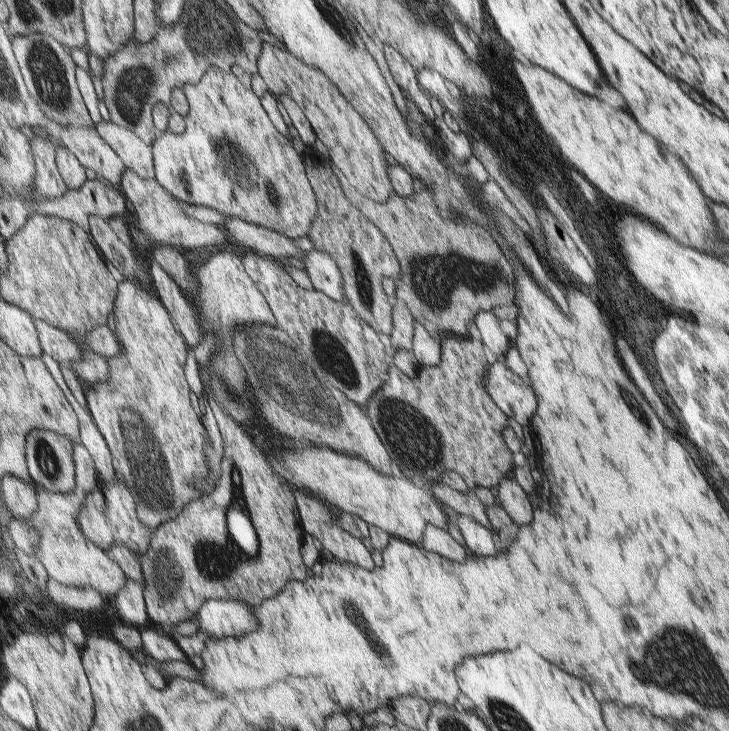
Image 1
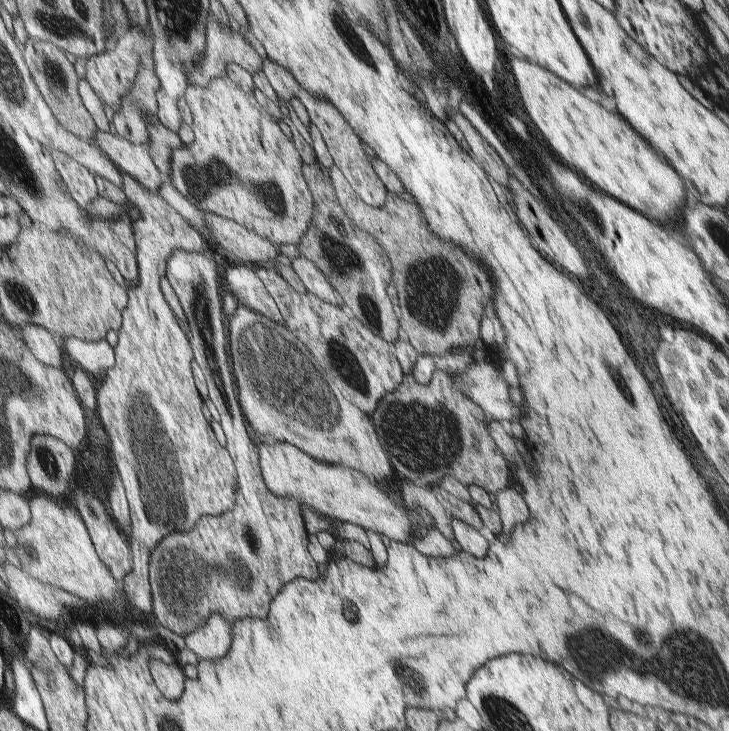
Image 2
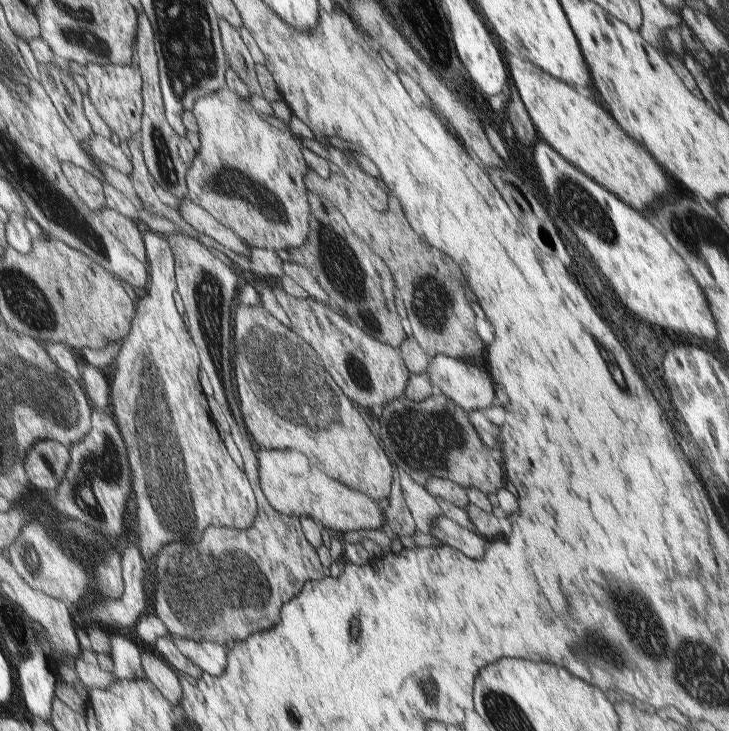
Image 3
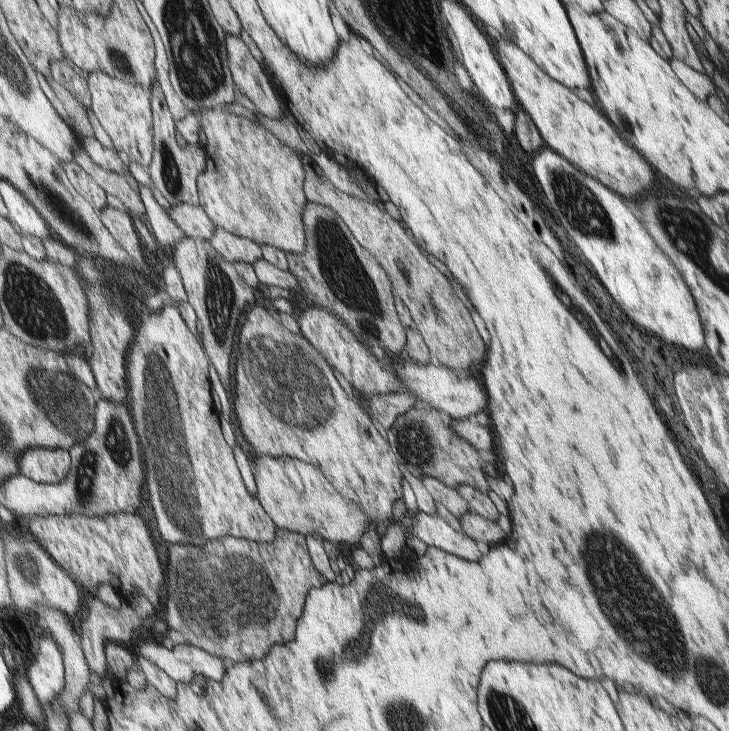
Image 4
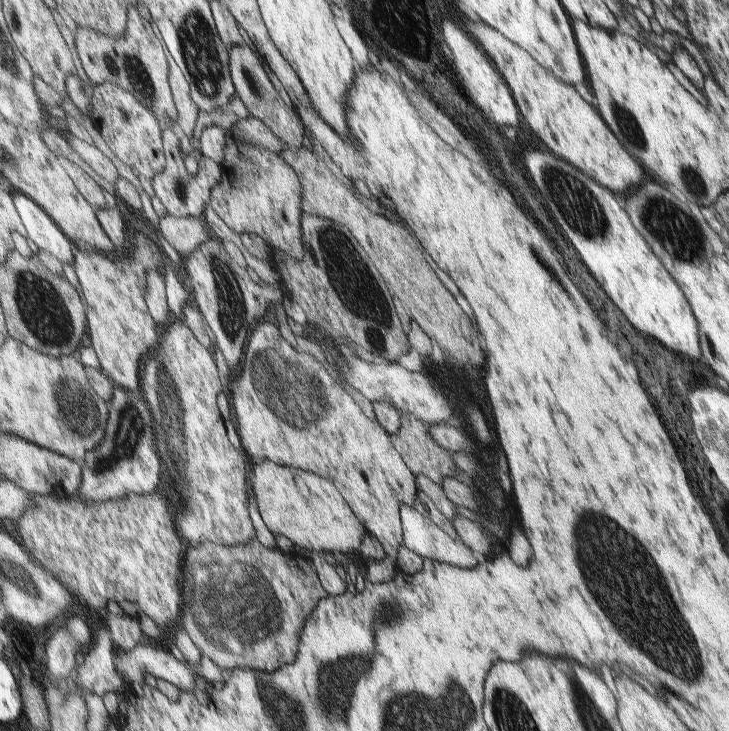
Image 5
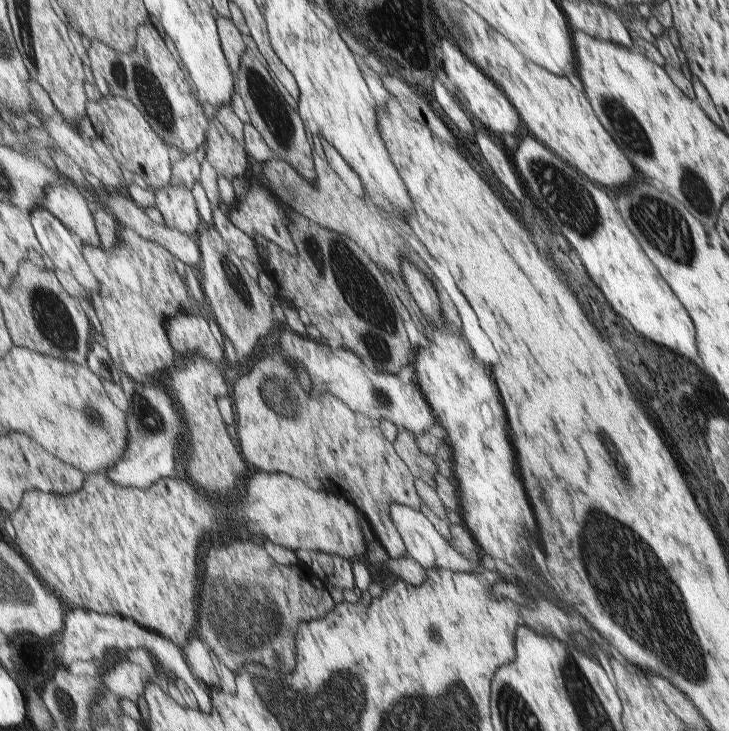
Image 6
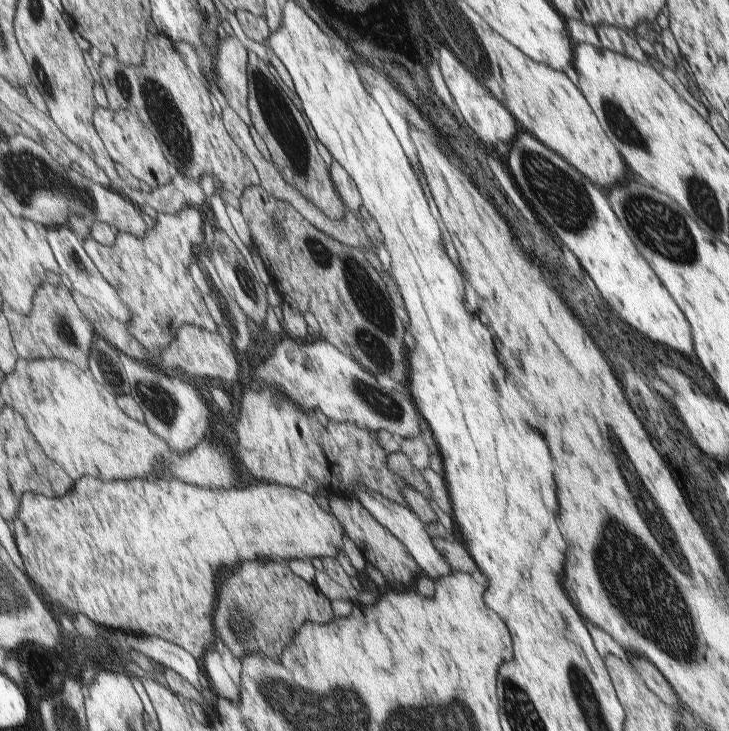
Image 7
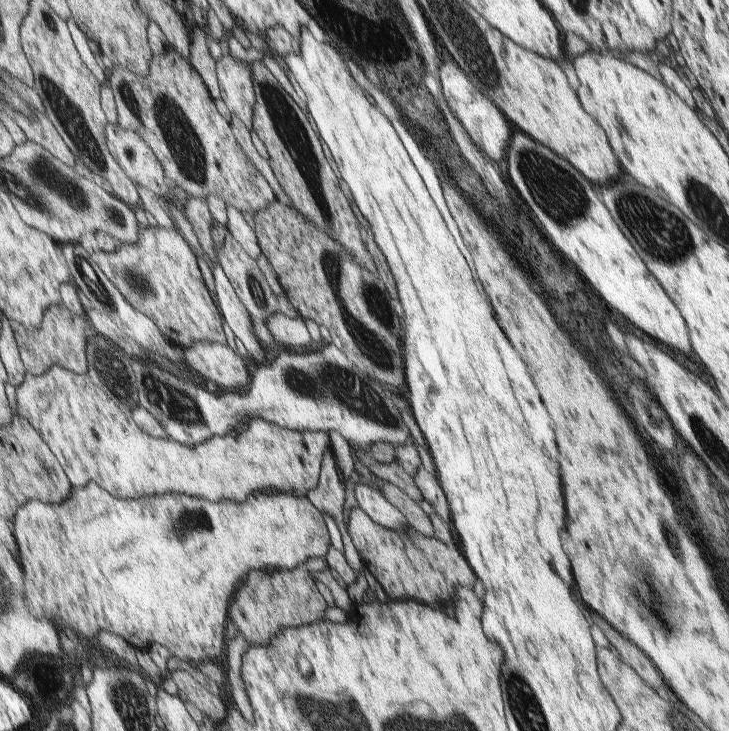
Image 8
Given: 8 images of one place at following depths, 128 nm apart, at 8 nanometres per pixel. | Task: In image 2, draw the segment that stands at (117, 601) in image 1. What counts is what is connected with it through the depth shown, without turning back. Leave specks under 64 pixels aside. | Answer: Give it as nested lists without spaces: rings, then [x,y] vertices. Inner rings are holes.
[[[122,171],[122,178],[124,178],[124,192],[128,194],[130,202],[132,202],[139,209],[141,214],[139,219],[133,221],[134,232],[136,234],[138,244],[137,255],[141,276],[138,284],[129,284],[128,286],[130,304],[128,304],[128,308],[124,310],[124,325],[118,332],[119,343],[115,347],[118,359],[117,366],[108,372],[106,378],[103,379],[104,382],[102,386],[98,389],[98,411],[96,412],[95,417],[103,422],[104,428],[106,428],[106,430],[108,430],[108,434],[110,434],[111,456],[114,458],[115,464],[118,466],[122,480],[124,480],[129,502],[131,504],[133,533],[130,536],[130,542],[131,548],[136,555],[136,568],[134,569],[134,572],[129,573],[123,579],[125,594],[128,597],[129,603],[132,604],[136,610],[141,611],[142,613],[150,614],[154,613],[155,608],[150,576],[150,564],[154,550],[158,548],[158,544],[160,544],[166,536],[169,536],[174,532],[192,532],[192,530],[196,528],[196,524],[200,522],[200,518],[202,518],[202,516],[206,516],[206,514],[218,516],[218,514],[224,514],[224,512],[232,510],[232,506],[234,506],[234,502],[236,502],[236,500],[234,500],[234,492],[236,492],[237,478],[233,458],[228,450],[228,447],[226,446],[226,443],[220,442],[220,436],[216,436],[216,432],[214,432],[216,428],[212,428],[210,420],[208,420],[208,418],[206,418],[206,414],[204,414],[204,400],[202,400],[202,396],[200,396],[200,390],[198,390],[198,384],[196,384],[196,378],[194,378],[194,370],[192,370],[194,360],[196,360],[194,346],[192,346],[193,342],[188,340],[188,334],[184,332],[185,328],[180,326],[179,316],[176,312],[174,312],[173,307],[170,306],[170,302],[166,298],[165,290],[162,290],[162,276],[168,273],[168,258],[170,256],[174,256],[174,252],[176,250],[186,250],[186,252],[198,253],[206,249],[204,240],[198,232],[200,228],[198,226],[194,226],[188,218],[184,218],[180,212],[177,212],[176,208],[174,208],[174,206],[172,206],[172,204],[170,204],[170,202],[168,202],[162,194],[160,194],[160,190],[151,190],[150,186],[146,186],[144,182],[138,181],[134,178],[134,176],[131,176],[124,171]]]

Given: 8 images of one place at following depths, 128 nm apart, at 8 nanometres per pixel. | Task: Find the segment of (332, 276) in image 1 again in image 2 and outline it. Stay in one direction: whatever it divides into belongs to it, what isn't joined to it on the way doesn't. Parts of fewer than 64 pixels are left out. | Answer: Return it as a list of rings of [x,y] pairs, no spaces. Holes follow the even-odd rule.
[[[301,255],[292,260],[292,266],[294,272],[298,274],[300,280],[304,283],[308,293],[314,294],[314,296],[318,296],[324,302],[334,304],[334,306],[341,307],[343,305],[340,294],[330,284],[327,274],[320,272],[320,266],[316,266],[306,256]]]

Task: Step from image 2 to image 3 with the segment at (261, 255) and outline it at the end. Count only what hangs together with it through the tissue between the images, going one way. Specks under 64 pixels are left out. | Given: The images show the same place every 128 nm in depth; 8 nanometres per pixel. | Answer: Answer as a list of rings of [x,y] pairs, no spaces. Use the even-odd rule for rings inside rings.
[[[192,198],[184,199],[180,213],[200,234],[204,234],[213,243],[220,243],[237,255],[250,256],[251,248],[246,247],[246,242],[202,204]]]

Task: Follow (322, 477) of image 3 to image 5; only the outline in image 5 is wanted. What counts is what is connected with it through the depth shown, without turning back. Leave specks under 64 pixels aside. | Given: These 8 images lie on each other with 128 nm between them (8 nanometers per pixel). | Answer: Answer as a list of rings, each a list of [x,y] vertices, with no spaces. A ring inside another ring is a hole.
[[[262,461],[255,464],[251,474],[252,492],[257,502],[259,513],[264,524],[275,537],[286,537],[291,540],[299,550],[310,552],[334,552],[342,557],[359,550],[362,539],[367,533],[365,525],[360,521],[349,503],[340,494],[336,483],[323,479],[318,475],[303,470],[294,470],[294,467],[280,466],[274,461]]]

